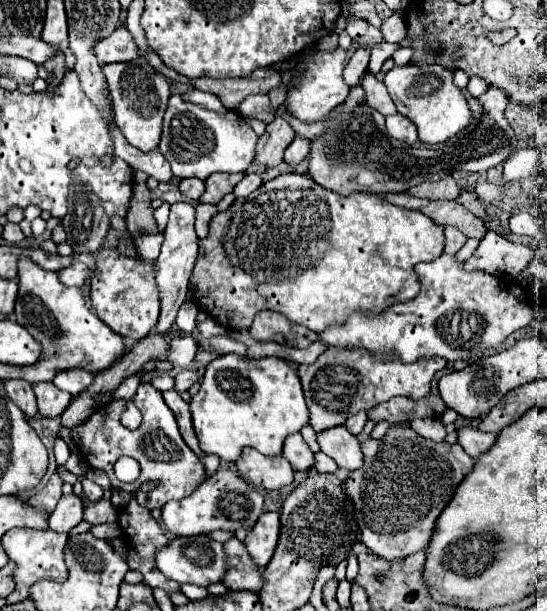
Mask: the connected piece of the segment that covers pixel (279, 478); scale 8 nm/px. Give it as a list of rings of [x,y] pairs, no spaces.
[[[246,448],[236,462],[238,474],[252,486],[276,490],[292,482],[292,466],[284,456],[264,456],[254,448]]]

